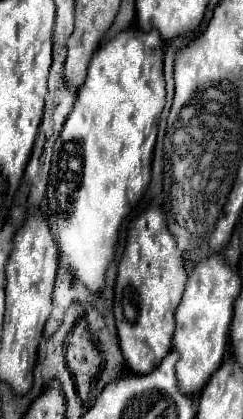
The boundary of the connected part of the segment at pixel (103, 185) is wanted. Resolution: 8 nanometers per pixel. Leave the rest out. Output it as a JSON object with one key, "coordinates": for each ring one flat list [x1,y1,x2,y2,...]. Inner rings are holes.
{"coordinates":[[123,30,113,40,105,42,95,56,91,58,87,80,77,92,75,108,67,116,67,122,61,130,61,140,79,142,81,146,69,146,67,154,53,156,51,172,49,172,49,224,51,234,59,246,59,254,65,258,67,268,73,278,87,286,93,294,99,294,105,286,107,268,115,256,115,248,119,242,119,230,123,220,129,214,131,204,135,204,151,182,151,162,153,148,157,140,159,116,165,106,165,82,163,82,163,42,157,30,139,32,139,30],[73,156,83,160,81,170,73,170],[67,194,71,206,67,210,61,206,61,196]]}

